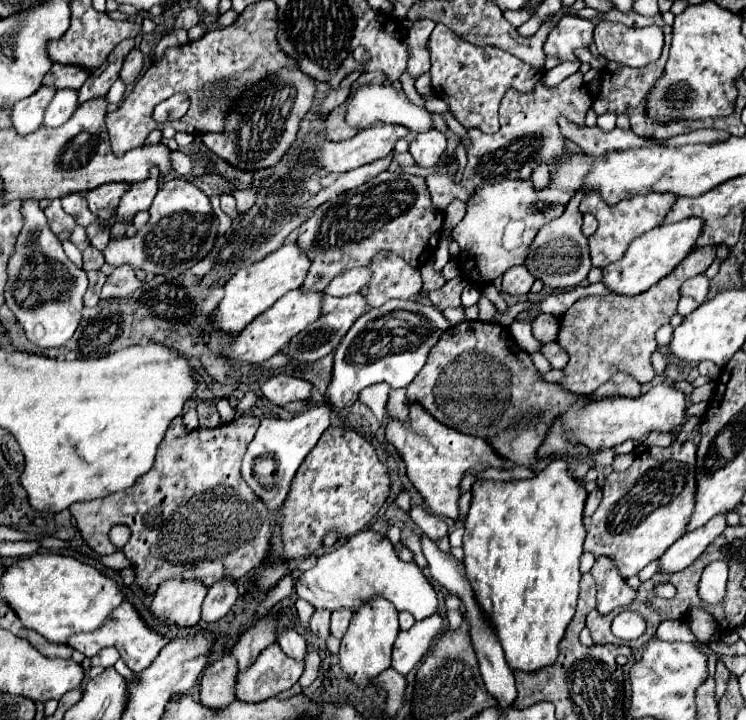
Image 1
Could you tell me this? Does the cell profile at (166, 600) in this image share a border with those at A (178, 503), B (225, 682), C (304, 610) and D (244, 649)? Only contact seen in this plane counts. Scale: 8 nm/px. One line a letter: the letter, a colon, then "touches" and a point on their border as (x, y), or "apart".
A: touches (184, 579)
B: apart
C: apart
D: apart

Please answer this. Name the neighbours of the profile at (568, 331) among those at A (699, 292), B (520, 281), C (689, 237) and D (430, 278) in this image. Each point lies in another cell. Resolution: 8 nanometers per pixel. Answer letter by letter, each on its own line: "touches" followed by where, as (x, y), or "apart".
A: touches (686, 280)
B: apart
C: touches (659, 281)
D: apart

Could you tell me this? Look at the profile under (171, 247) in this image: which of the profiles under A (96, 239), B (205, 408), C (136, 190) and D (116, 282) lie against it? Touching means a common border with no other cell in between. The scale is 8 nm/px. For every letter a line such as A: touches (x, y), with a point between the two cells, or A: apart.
A: touches (106, 245)
B: apart
C: touches (154, 198)
D: touches (127, 263)

